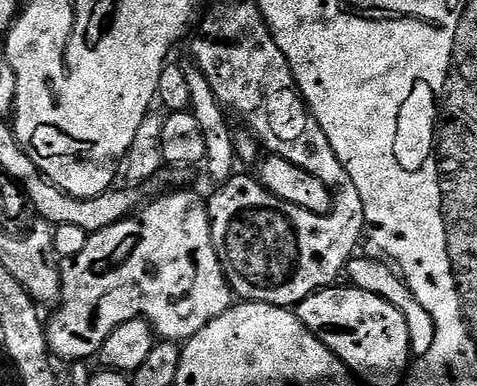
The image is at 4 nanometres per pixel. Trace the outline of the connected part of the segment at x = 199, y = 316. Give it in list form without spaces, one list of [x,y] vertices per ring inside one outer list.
[[[173,191],[170,195],[159,196],[154,203],[147,203],[136,213],[130,215],[129,218],[119,221],[102,231],[92,232],[87,241],[87,245],[83,245],[83,253],[64,260],[60,264],[61,286],[59,288],[59,304],[61,303],[61,308],[53,316],[48,316],[47,319],[49,349],[58,360],[59,358],[69,359],[68,361],[92,360],[92,355],[94,358],[100,352],[103,341],[107,341],[107,337],[111,337],[113,330],[132,319],[148,319],[154,332],[162,340],[184,341],[195,337],[195,333],[199,333],[199,329],[203,329],[203,325],[215,321],[215,317],[227,313],[229,308],[234,306],[235,296],[233,294],[233,288],[229,286],[227,277],[223,273],[221,262],[219,261],[217,250],[211,237],[211,221],[209,220],[209,209],[206,200],[204,198],[200,199],[193,191]]]

